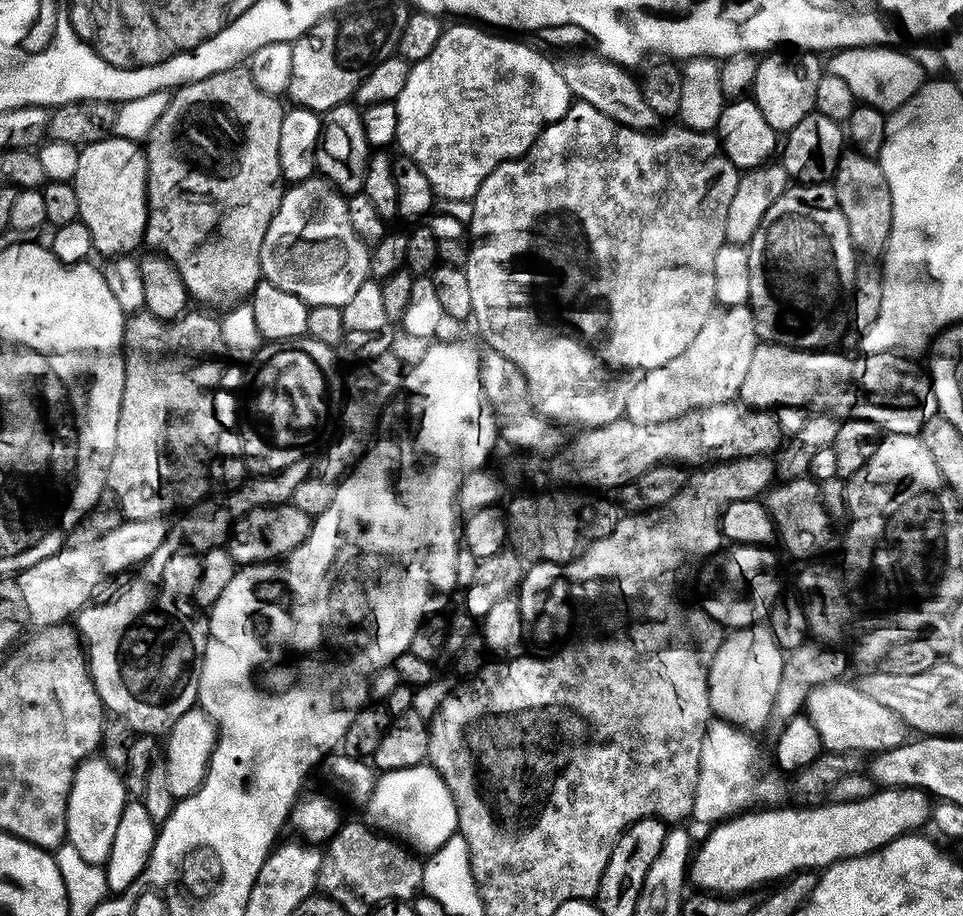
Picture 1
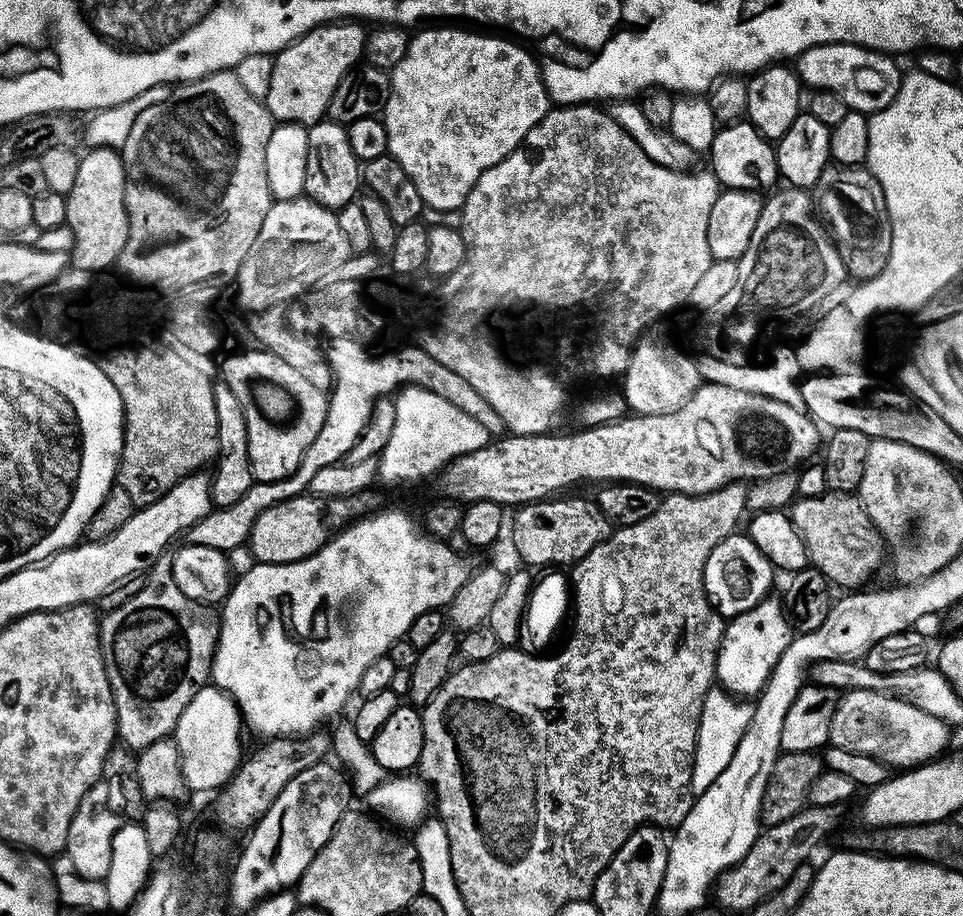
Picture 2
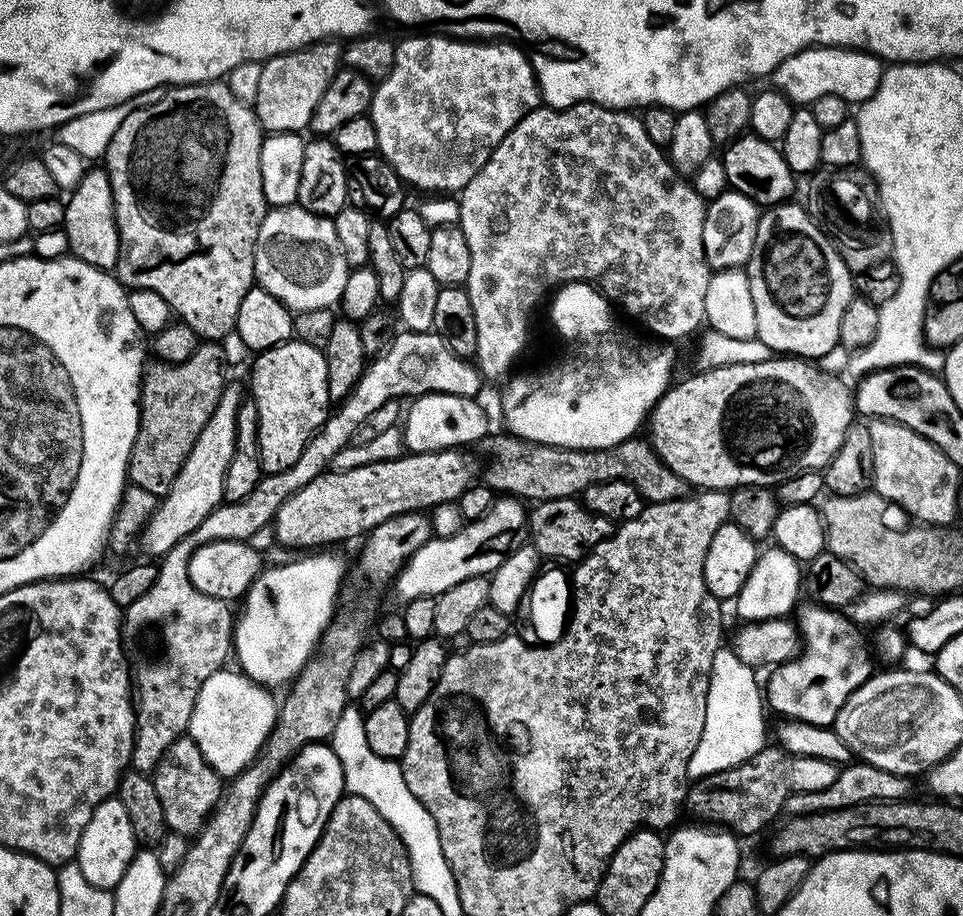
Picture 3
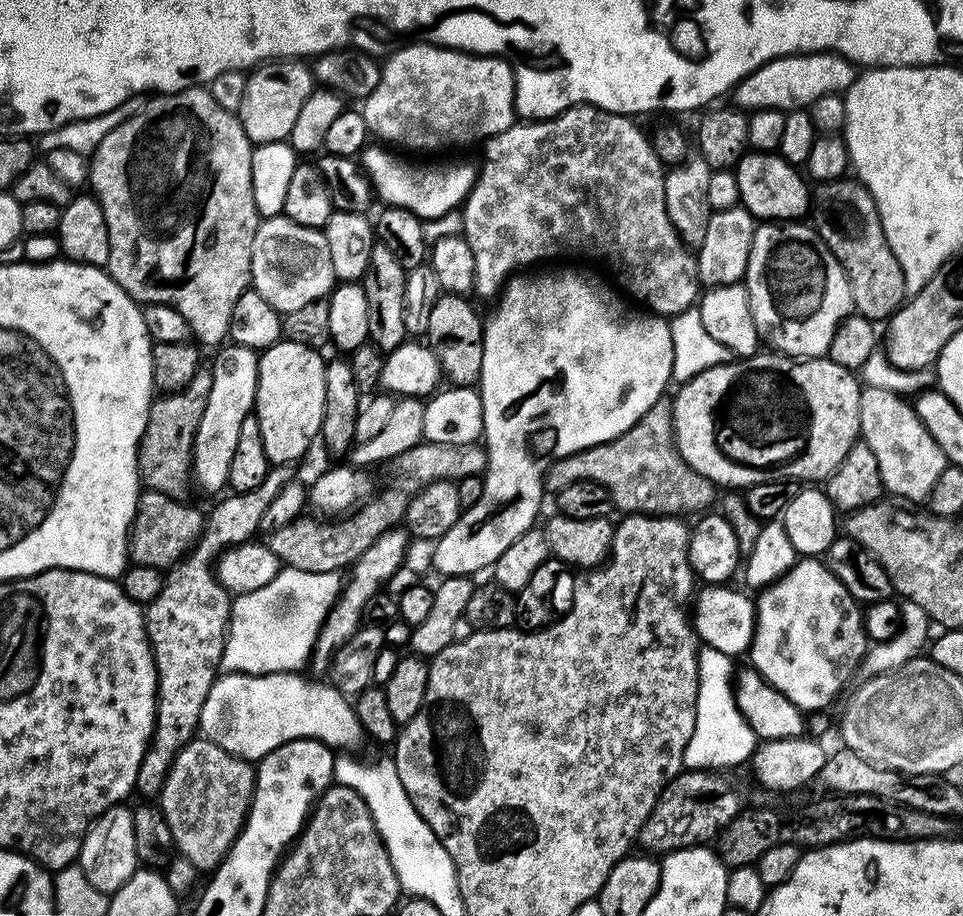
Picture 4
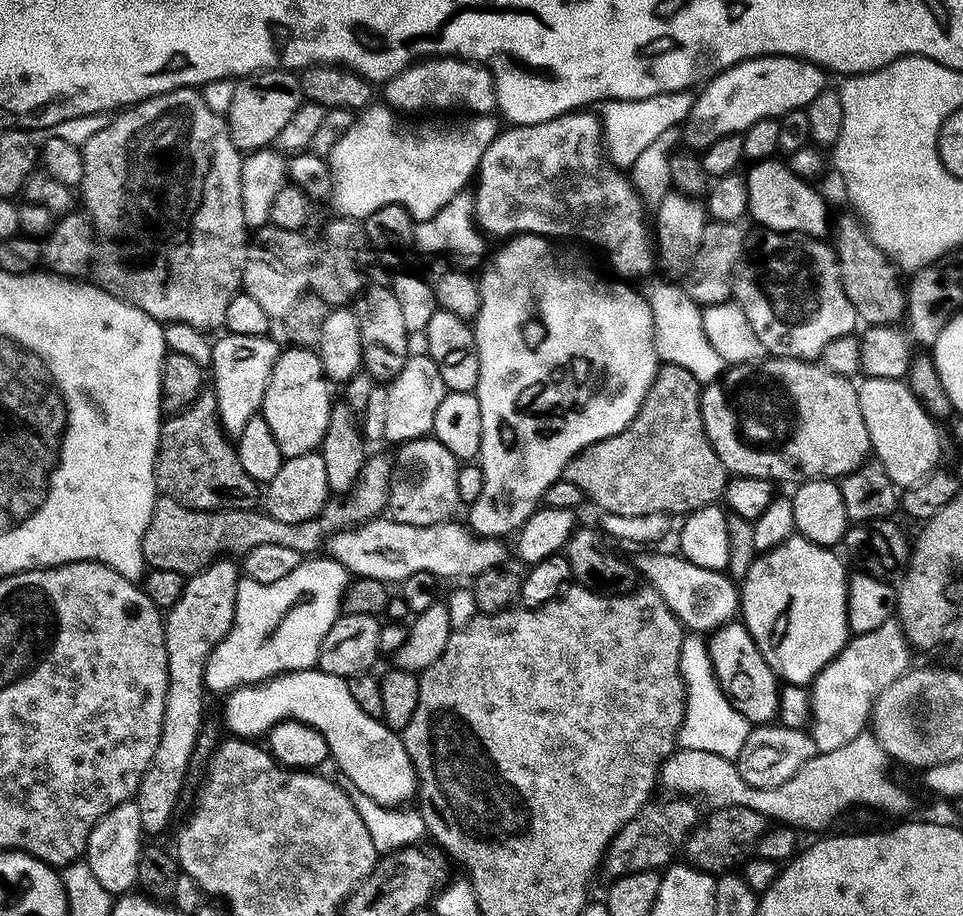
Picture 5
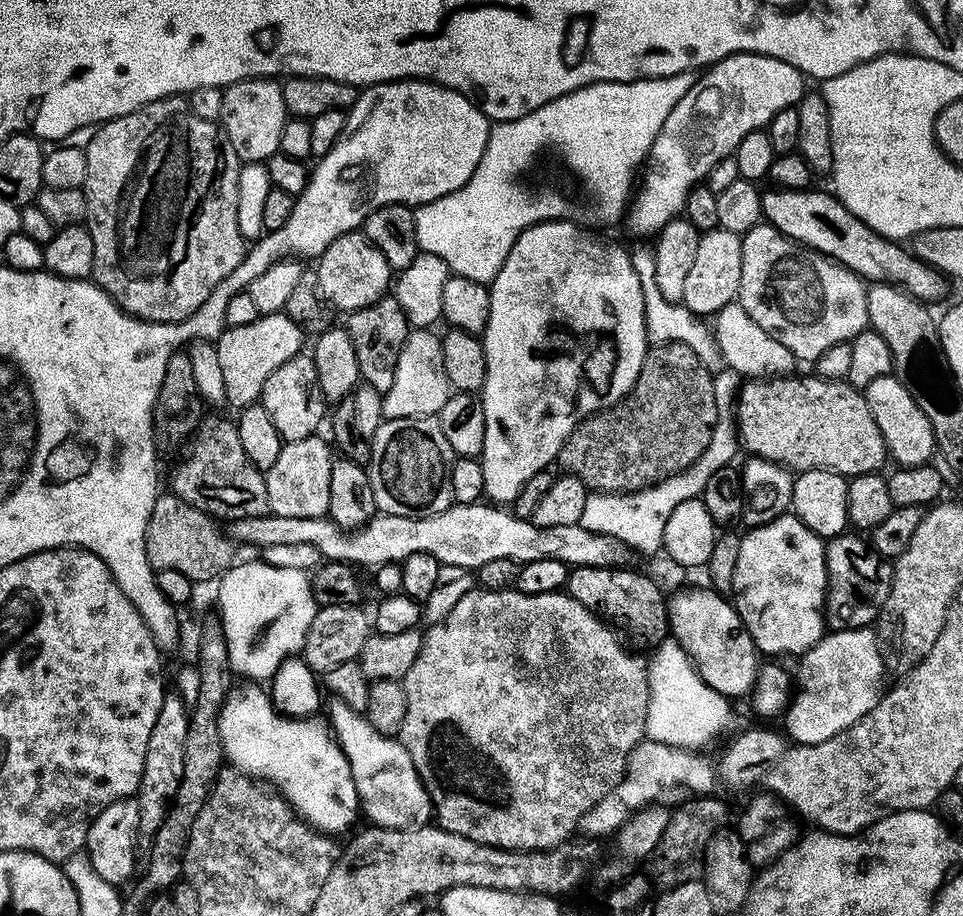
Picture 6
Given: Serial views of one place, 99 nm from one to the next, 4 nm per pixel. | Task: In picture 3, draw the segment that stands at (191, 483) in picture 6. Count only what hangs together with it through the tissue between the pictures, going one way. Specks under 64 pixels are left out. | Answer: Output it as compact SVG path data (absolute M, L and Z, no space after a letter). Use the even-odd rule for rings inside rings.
M204 342L190 358L177 364L152 362L145 367L140 382L140 425L138 434L132 437L130 458L126 462L126 476L131 483L142 486L142 490L150 490L158 498L167 496L172 488L174 478L178 478L178 470L186 462L192 444L202 434L202 426L214 414L218 406L218 398L224 392L224 352L216 342Z

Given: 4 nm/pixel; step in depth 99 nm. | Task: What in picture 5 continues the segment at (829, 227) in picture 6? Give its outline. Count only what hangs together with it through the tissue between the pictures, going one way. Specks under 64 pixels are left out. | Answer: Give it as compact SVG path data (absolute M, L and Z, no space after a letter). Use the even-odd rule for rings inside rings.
M780 158L758 160L749 168L752 169L746 172L748 210L751 219L754 218L761 224L761 229L810 237L819 233L816 231L828 220L828 208L809 181L795 176L792 169Z

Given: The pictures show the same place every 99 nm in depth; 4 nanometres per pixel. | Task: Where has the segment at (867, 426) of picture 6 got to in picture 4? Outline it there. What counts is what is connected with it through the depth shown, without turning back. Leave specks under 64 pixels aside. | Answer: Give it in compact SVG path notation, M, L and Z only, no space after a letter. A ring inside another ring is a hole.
M772 350L757 351L755 356L743 358L732 358L724 364L713 368L702 370L697 376L681 383L676 389L676 400L671 401L672 406L672 429L676 435L676 449L680 451L680 457L690 465L698 474L702 474L707 480L717 486L723 486L728 490L747 490L755 484L762 482L774 482L783 480L785 482L823 482L827 480L834 470L838 470L838 462L846 458L850 446L861 439L860 434L860 393L862 384L854 377L853 369L846 366L838 366L838 362L827 358L793 358L783 354L777 354Z

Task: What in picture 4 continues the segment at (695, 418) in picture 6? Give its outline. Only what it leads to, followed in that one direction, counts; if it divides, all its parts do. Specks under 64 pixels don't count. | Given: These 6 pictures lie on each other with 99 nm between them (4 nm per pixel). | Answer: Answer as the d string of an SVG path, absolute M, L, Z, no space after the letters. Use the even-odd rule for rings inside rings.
M662 398L630 430L626 430L618 438L614 438L605 444L595 444L593 448L584 448L581 452L575 452L569 456L563 456L560 460L553 460L548 468L546 488L549 493L557 494L566 486L576 482L589 480L608 488L612 495L615 507L624 514L643 514L645 516L678 516L687 517L687 512L704 514L708 508L717 503L718 488L712 481L707 480L698 470L694 470L680 457L680 451L676 449L676 435L672 429L672 406L667 399Z

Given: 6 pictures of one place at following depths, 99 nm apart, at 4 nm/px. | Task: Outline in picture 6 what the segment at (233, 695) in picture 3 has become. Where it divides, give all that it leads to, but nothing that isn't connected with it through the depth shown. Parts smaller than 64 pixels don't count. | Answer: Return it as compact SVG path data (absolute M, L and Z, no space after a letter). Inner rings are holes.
M333 699L327 719L340 743L340 751L348 760L350 778L356 787L359 807L373 825L382 828L418 828L434 816L434 805L428 790L420 780L410 754L399 739L378 734L361 713L350 710L346 702ZM332 719L332 720L331 720Z

